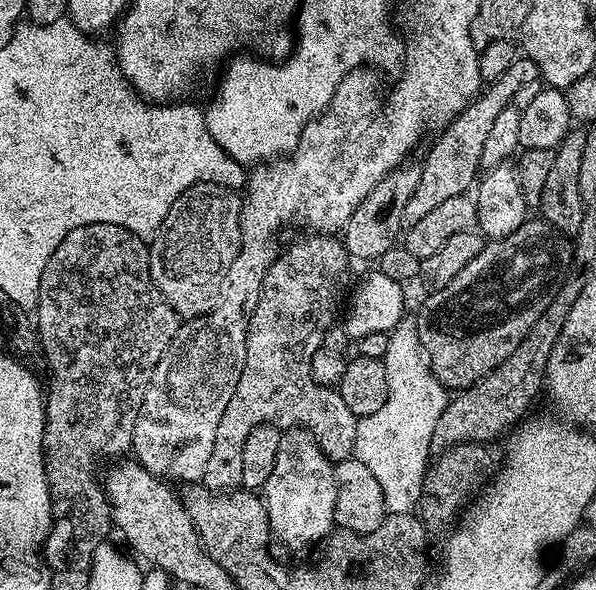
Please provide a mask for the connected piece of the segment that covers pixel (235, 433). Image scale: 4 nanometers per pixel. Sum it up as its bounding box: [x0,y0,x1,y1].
[201,234,359,493]

